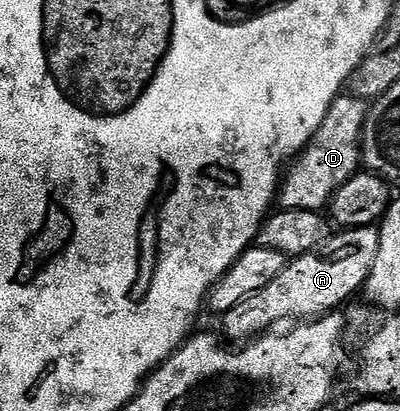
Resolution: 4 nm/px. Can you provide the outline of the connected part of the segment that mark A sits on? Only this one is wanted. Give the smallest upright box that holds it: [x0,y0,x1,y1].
[220,227,379,342]

